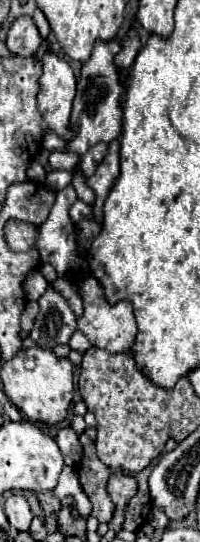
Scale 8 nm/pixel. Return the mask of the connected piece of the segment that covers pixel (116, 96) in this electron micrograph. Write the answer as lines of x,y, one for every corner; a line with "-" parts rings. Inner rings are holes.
98,41
94,45
92,57
82,65
78,91
74,97
74,109
72,109
72,123
70,131
74,133
72,139
66,141
66,147
62,151
50,151
46,171
74,171
80,157
88,151
88,147
104,141
110,143
112,139
120,137
122,133
122,109
120,109
120,97
124,93
124,87
118,79
118,71
114,67
114,55
120,51
118,41
102,43

